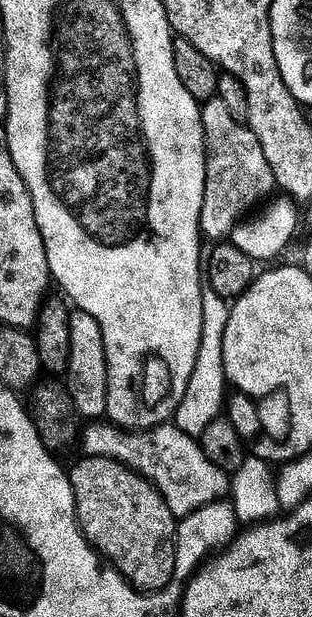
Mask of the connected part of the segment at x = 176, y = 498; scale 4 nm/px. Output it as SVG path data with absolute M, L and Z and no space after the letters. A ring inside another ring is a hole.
M94 421L80 435L85 456L110 458L120 465L130 463L130 469L149 482L163 496L177 519L187 519L197 509L217 504L231 494L231 476L212 463L200 447L199 440L180 430L174 423L156 425L149 430L130 432L108 421Z

